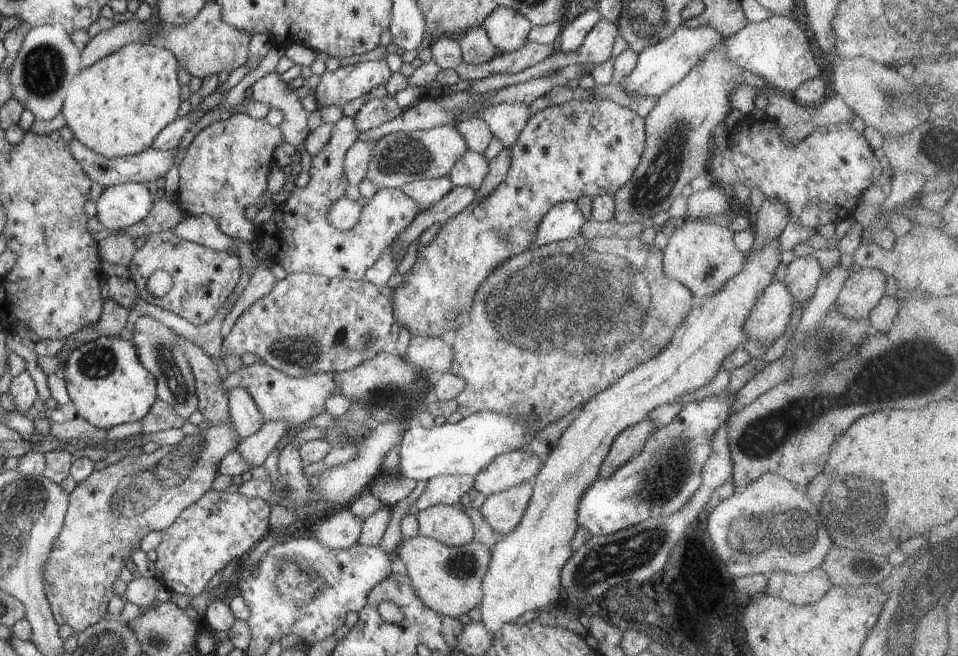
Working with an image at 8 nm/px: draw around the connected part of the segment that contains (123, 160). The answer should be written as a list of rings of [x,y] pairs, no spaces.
[[[74,138],[69,141],[69,148],[72,150],[72,154],[76,157],[76,160],[82,164],[82,168],[85,169],[86,174],[88,174],[91,179],[94,179],[94,182],[98,182],[98,184],[101,184],[104,188],[129,182],[144,184],[164,178],[166,174],[168,174],[168,171],[174,166],[177,155],[177,150],[175,149],[159,151],[158,149],[150,147],[135,155],[110,159],[95,153],[92,149],[88,148],[88,146],[83,145],[79,140]]]

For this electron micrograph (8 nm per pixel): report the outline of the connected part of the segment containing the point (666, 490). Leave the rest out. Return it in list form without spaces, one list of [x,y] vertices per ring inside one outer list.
[[[737,393],[724,398],[715,395],[700,401],[695,401],[692,397],[685,400],[680,413],[669,424],[656,428],[644,443],[642,452],[639,452],[638,456],[622,465],[611,477],[598,479],[587,488],[579,500],[577,510],[579,526],[590,531],[592,536],[609,535],[637,525],[646,519],[678,512],[699,489],[704,463],[713,451],[711,440],[718,428],[726,424],[729,408],[736,397]]]

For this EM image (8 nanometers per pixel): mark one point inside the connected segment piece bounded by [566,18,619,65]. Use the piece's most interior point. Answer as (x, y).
(597, 46)

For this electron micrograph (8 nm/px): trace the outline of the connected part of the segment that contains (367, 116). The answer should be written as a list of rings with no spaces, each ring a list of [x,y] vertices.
[[[392,96],[381,99],[367,97],[367,102],[362,105],[352,120],[359,132],[363,133],[367,130],[378,128],[385,122],[394,120],[402,115],[403,112],[404,110],[398,106]]]

